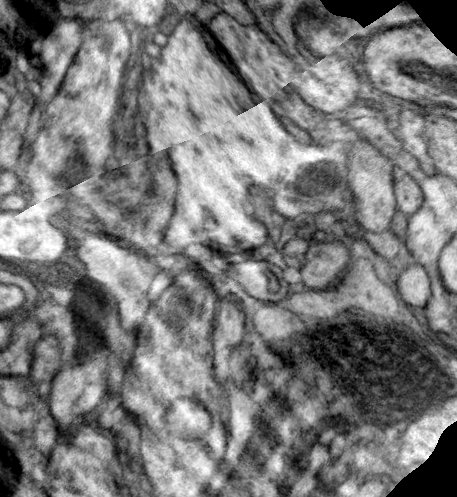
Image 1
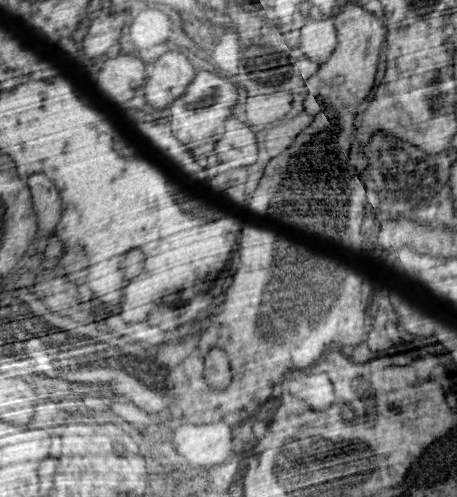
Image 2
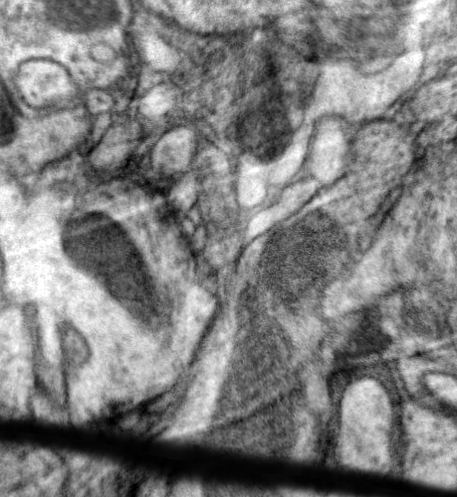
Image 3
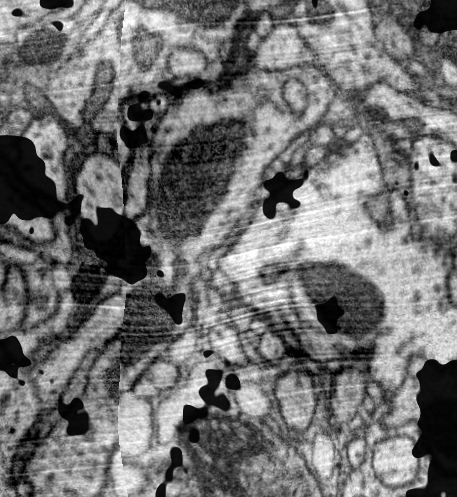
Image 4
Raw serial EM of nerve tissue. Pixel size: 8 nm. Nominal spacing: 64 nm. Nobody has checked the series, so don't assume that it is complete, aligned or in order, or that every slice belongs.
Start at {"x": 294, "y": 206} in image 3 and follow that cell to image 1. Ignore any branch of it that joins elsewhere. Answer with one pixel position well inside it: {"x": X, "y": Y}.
{"x": 228, "y": 328}

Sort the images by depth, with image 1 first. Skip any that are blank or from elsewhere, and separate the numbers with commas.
1, 4, 3, 2

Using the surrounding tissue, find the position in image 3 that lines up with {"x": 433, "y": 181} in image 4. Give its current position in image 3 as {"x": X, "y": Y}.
{"x": 14, "y": 358}

